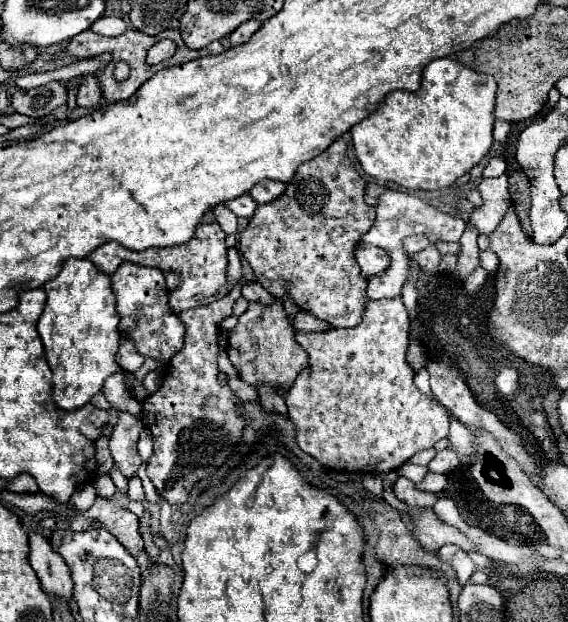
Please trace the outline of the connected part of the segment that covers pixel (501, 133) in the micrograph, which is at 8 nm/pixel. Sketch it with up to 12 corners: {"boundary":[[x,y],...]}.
{"boundary":[[494,123],[494,141],[506,145],[510,123]]}

